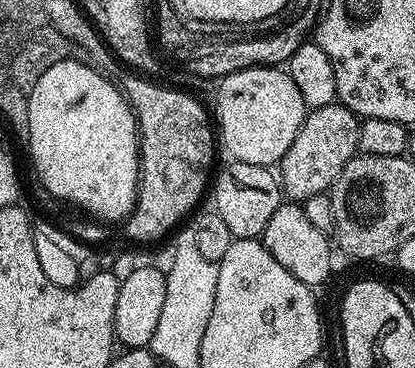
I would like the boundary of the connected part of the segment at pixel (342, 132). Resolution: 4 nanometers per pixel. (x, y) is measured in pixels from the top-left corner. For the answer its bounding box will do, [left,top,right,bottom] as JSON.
[279,102,361,202]

